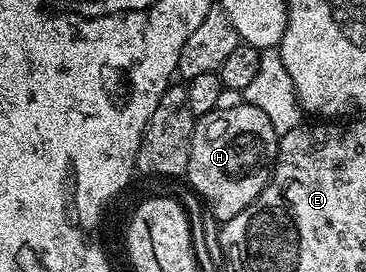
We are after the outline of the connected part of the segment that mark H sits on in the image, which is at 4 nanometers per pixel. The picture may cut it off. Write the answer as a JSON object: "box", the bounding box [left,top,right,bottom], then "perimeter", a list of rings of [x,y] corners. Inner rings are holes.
{"box":[186,101,278,224],"perimeter":[[[241,101],[240,106],[227,106],[221,105],[215,110],[211,110],[208,114],[199,115],[195,119],[192,128],[192,139],[190,140],[190,148],[188,149],[188,168],[186,171],[186,179],[188,178],[187,185],[191,187],[196,194],[199,195],[200,201],[206,207],[207,213],[213,214],[217,223],[223,224],[226,220],[230,220],[234,216],[238,216],[238,212],[242,212],[242,208],[246,208],[251,202],[262,192],[262,188],[266,188],[270,171],[274,165],[274,159],[278,153],[278,135],[274,132],[274,124],[270,124],[270,119],[264,115],[259,108],[254,108],[249,102]]]}

